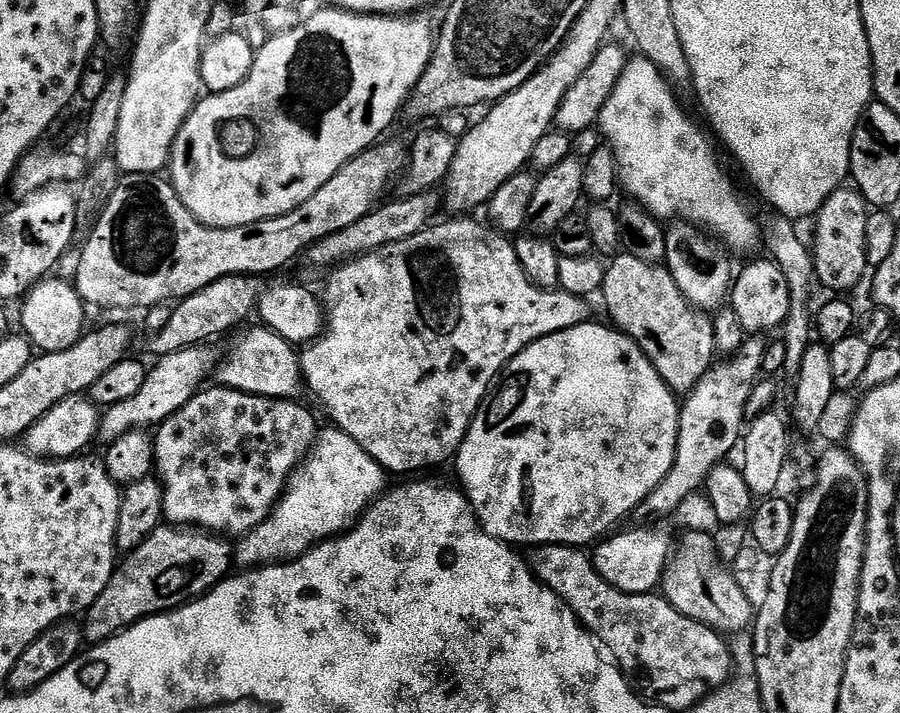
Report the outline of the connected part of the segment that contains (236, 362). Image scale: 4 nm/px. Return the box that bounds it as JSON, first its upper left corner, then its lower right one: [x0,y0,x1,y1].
[223,326,306,400]

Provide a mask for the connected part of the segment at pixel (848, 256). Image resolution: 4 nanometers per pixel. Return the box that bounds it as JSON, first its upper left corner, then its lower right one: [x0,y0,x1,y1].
[814,186,870,284]

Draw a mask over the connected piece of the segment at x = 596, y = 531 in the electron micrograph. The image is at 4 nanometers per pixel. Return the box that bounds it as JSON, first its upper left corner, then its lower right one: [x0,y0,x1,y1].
[454,323,682,546]

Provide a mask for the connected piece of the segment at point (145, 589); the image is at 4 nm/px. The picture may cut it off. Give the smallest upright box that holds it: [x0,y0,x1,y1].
[84,526,234,645]

